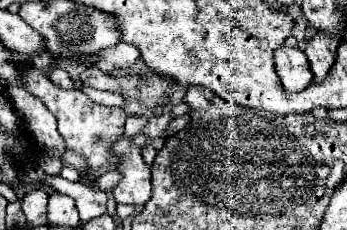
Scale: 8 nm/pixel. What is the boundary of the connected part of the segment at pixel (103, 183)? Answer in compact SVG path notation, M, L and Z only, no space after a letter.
M116 170L107 172L96 181L94 181L92 188L105 192L106 189L111 189L116 186L121 178L122 175L119 174L119 172Z

